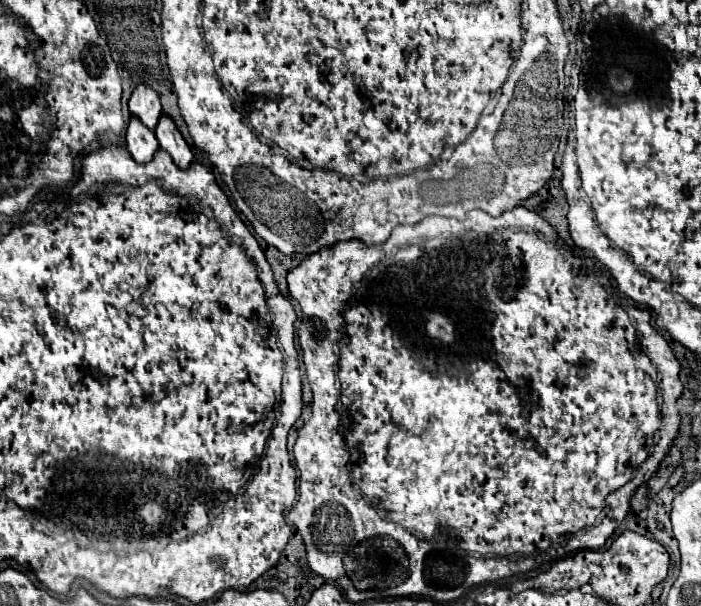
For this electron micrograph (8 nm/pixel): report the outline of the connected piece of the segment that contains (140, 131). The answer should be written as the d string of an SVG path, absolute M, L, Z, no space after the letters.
M130 117L128 131L126 131L126 149L138 163L148 163L156 149L158 149L158 139L154 131L144 127L136 117Z

